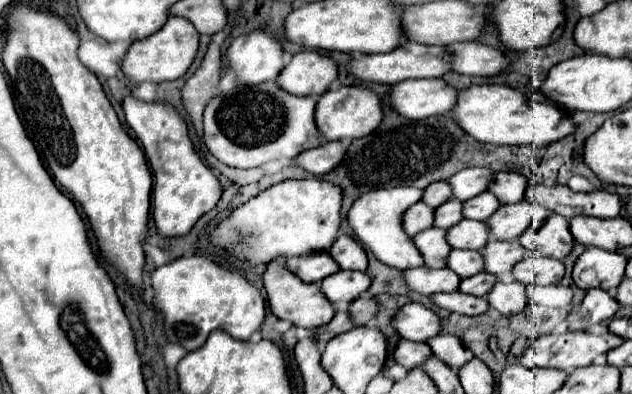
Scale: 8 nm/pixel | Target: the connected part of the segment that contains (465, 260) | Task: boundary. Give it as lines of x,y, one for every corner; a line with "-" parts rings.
451,250
447,258
447,266
459,278
469,278
483,270
483,256
477,250

